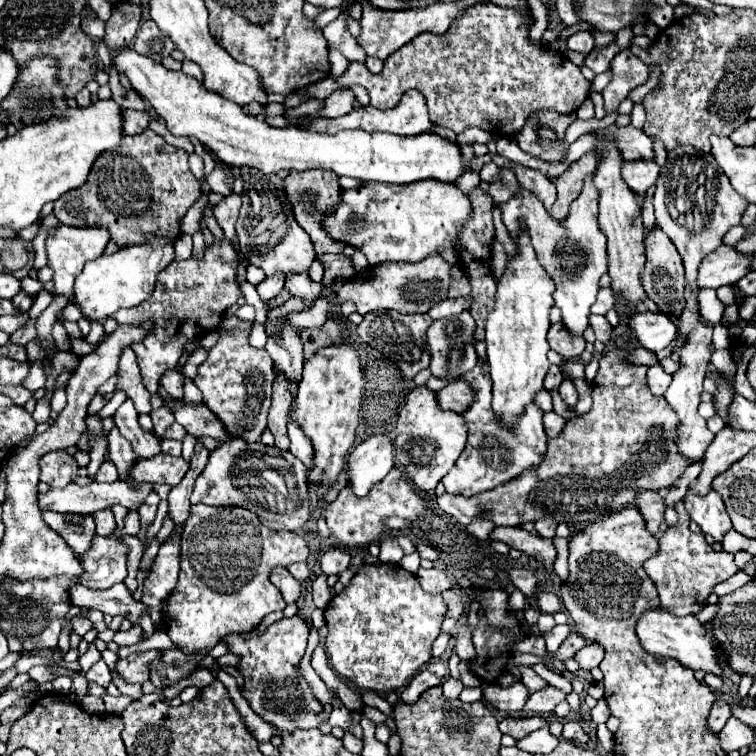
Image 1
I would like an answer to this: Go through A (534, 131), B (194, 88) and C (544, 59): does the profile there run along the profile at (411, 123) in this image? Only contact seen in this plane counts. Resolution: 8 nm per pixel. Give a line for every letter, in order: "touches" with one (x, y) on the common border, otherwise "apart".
A: apart
B: touches (363, 130)
C: touches (401, 99)

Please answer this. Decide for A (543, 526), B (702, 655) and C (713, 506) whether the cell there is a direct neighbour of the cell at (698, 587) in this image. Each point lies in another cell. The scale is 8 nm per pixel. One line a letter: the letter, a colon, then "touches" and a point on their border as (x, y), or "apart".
A: apart
B: touches (674, 614)
C: touches (686, 509)

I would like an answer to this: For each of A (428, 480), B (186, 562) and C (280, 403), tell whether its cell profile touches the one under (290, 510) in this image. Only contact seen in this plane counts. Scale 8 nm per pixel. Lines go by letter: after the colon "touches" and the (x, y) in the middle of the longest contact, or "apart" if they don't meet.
A: apart
B: touches (251, 512)
C: touches (280, 448)

